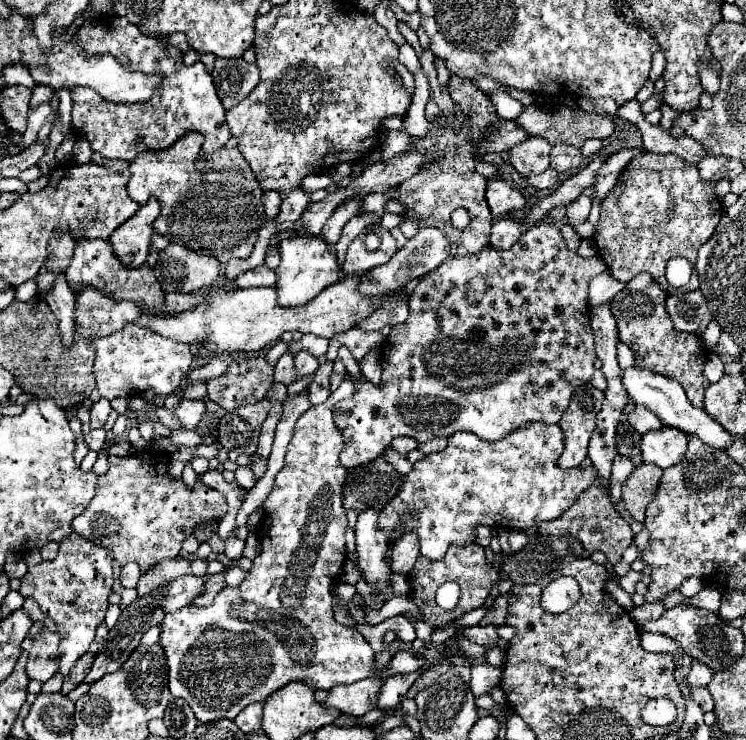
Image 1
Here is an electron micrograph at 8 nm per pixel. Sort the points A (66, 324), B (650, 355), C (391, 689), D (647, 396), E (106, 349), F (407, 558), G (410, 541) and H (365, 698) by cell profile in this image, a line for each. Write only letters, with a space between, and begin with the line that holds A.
A
B
C
D
E
F G
H

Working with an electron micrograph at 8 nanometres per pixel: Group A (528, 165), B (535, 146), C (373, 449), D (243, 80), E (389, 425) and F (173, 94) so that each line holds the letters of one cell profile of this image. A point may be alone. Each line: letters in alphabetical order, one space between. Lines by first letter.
A B
C E
D
F

